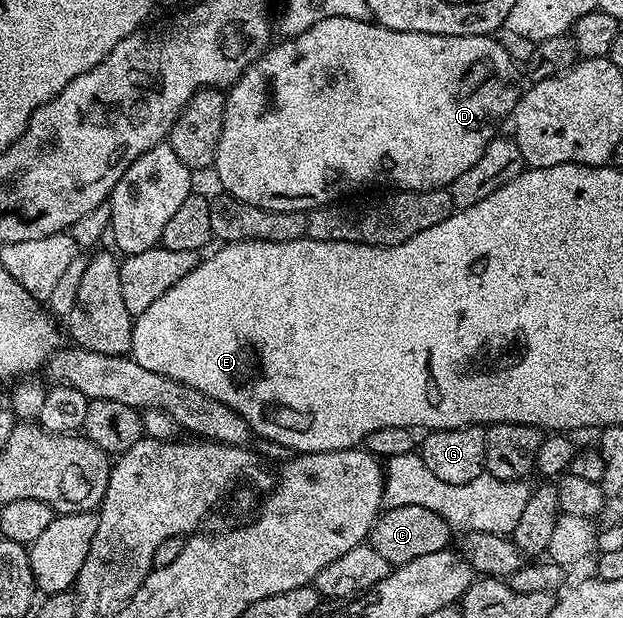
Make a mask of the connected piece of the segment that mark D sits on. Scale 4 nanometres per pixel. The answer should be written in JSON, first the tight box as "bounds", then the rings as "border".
{"bounds":[214,17,518,213],"border":[[[335,17],[335,18],[334,18],[334,19],[322,19],[322,23],[314,23],[314,27],[310,27],[310,31],[306,31],[306,32],[305,32],[305,33],[303,33],[303,34],[302,34],[302,35],[298,35],[298,36],[297,36],[297,37],[289,37],[289,38],[287,38],[287,39],[284,39],[284,40],[281,40],[281,42],[282,42],[282,43],[281,43],[281,45],[276,45],[276,44],[273,44],[273,45],[272,45],[272,46],[271,46],[271,47],[269,47],[269,49],[267,49],[267,51],[265,51],[265,53],[263,53],[263,55],[262,55],[262,56],[260,56],[260,57],[259,57],[259,58],[258,58],[258,60],[256,60],[256,62],[255,62],[255,63],[254,63],[254,64],[253,64],[253,65],[252,65],[252,66],[251,66],[251,67],[249,67],[249,68],[248,68],[248,70],[247,70],[247,71],[245,71],[245,73],[243,73],[243,75],[241,75],[241,76],[240,76],[240,78],[239,78],[239,79],[237,79],[237,80],[236,80],[236,81],[235,81],[235,82],[234,82],[234,83],[233,83],[233,85],[231,85],[231,87],[230,87],[230,88],[229,88],[229,89],[228,89],[228,90],[227,90],[227,93],[226,93],[226,96],[227,96],[227,98],[228,98],[228,102],[227,102],[227,103],[226,103],[226,115],[225,115],[225,116],[224,116],[224,122],[223,122],[223,123],[222,123],[222,135],[221,135],[221,136],[220,136],[220,138],[219,138],[219,139],[218,139],[218,151],[217,151],[217,152],[216,152],[216,164],[215,164],[215,166],[214,166],[214,174],[215,174],[215,173],[216,173],[216,177],[217,177],[217,179],[218,179],[218,180],[220,180],[220,186],[219,186],[219,188],[220,188],[220,189],[221,189],[221,190],[223,190],[223,192],[225,192],[225,193],[228,193],[228,194],[230,194],[230,196],[231,196],[231,197],[233,197],[233,198],[234,198],[234,199],[242,199],[242,203],[250,203],[250,204],[251,204],[251,205],[253,205],[253,206],[254,206],[254,207],[262,207],[262,208],[263,208],[263,209],[273,209],[273,210],[274,210],[274,211],[298,211],[298,212],[299,212],[299,213],[303,213],[303,212],[305,212],[305,211],[307,211],[307,210],[309,210],[309,209],[316,209],[316,208],[317,208],[317,207],[319,207],[319,205],[331,205],[331,204],[333,204],[333,202],[335,202],[335,201],[336,201],[336,200],[337,200],[337,199],[340,199],[340,198],[343,198],[343,197],[344,197],[344,196],[345,196],[345,195],[348,195],[348,194],[344,194],[344,195],[343,195],[343,193],[348,193],[348,192],[350,192],[350,191],[351,191],[351,189],[356,189],[356,188],[358,188],[358,187],[359,187],[359,185],[364,185],[364,184],[366,184],[366,183],[367,183],[367,181],[393,181],[393,183],[394,183],[394,184],[396,184],[396,185],[393,185],[393,186],[395,186],[395,188],[396,188],[396,189],[397,189],[397,190],[400,190],[400,191],[403,191],[403,190],[405,190],[405,189],[409,189],[409,190],[410,190],[410,191],[426,191],[426,190],[427,190],[427,189],[448,189],[448,188],[449,188],[449,187],[450,187],[450,186],[452,186],[452,184],[453,184],[453,183],[454,183],[454,179],[458,179],[458,175],[462,175],[462,171],[470,171],[470,167],[474,167],[474,163],[478,163],[478,159],[482,159],[482,151],[486,151],[486,147],[487,147],[487,146],[488,146],[488,145],[489,145],[489,143],[490,143],[490,142],[491,142],[491,141],[492,141],[492,139],[493,139],[493,137],[495,137],[495,136],[497,136],[497,133],[498,133],[498,130],[499,130],[499,129],[496,129],[496,128],[498,128],[498,127],[499,127],[499,125],[500,125],[500,120],[502,120],[502,119],[503,119],[503,117],[504,117],[504,120],[505,120],[505,118],[507,118],[507,117],[508,117],[508,116],[509,116],[509,114],[511,114],[511,112],[512,112],[512,110],[513,110],[513,109],[515,109],[515,107],[516,107],[516,102],[517,102],[517,100],[518,100],[518,88],[517,88],[517,89],[516,89],[516,70],[518,70],[518,69],[517,69],[517,66],[516,66],[516,65],[515,65],[515,64],[514,64],[514,62],[513,62],[513,59],[512,59],[512,57],[511,57],[511,56],[510,56],[510,55],[509,55],[509,54],[508,54],[508,53],[507,53],[507,51],[506,51],[506,50],[505,50],[505,49],[504,49],[504,48],[503,48],[503,46],[501,46],[501,45],[500,45],[500,42],[498,42],[498,41],[497,41],[497,38],[496,38],[496,37],[495,37],[495,36],[492,36],[492,35],[489,35],[489,36],[487,36],[487,37],[447,37],[447,36],[446,36],[446,35],[426,35],[426,34],[425,34],[425,33],[403,33],[403,32],[402,32],[402,31],[394,31],[394,30],[393,30],[393,29],[387,29],[387,28],[386,28],[386,26],[384,26],[384,25],[377,25],[377,24],[375,24],[375,23],[373,23],[373,22],[372,22],[372,21],[371,21],[371,20],[367,20],[367,21],[359,21],[359,20],[358,20],[358,19],[342,19],[342,18],[341,18],[341,17]]]}

